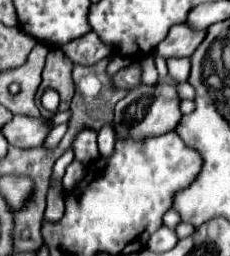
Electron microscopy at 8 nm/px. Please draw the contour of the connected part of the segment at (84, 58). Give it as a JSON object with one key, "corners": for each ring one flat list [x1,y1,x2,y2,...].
{"corners":[[86,33,62,47,62,51,78,65,94,65,112,53,112,47,104,45,96,33]]}

